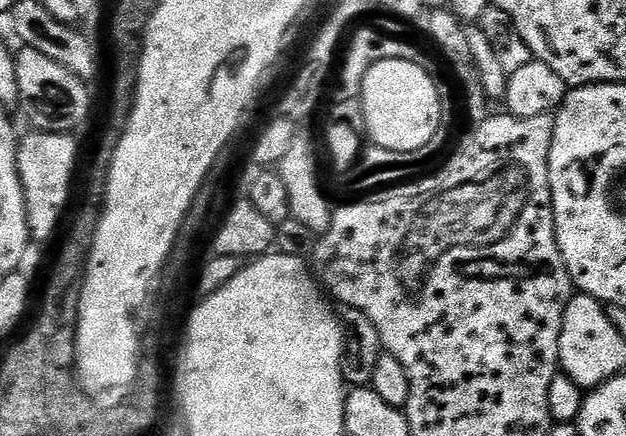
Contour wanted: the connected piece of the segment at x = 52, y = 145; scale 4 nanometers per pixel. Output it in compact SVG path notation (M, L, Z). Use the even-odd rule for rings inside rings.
M28 131L27 137L19 140L17 166L27 203L27 226L32 241L47 240L59 224L59 215L67 204L71 192L71 175L75 172L75 155L79 148L75 136L66 132Z

